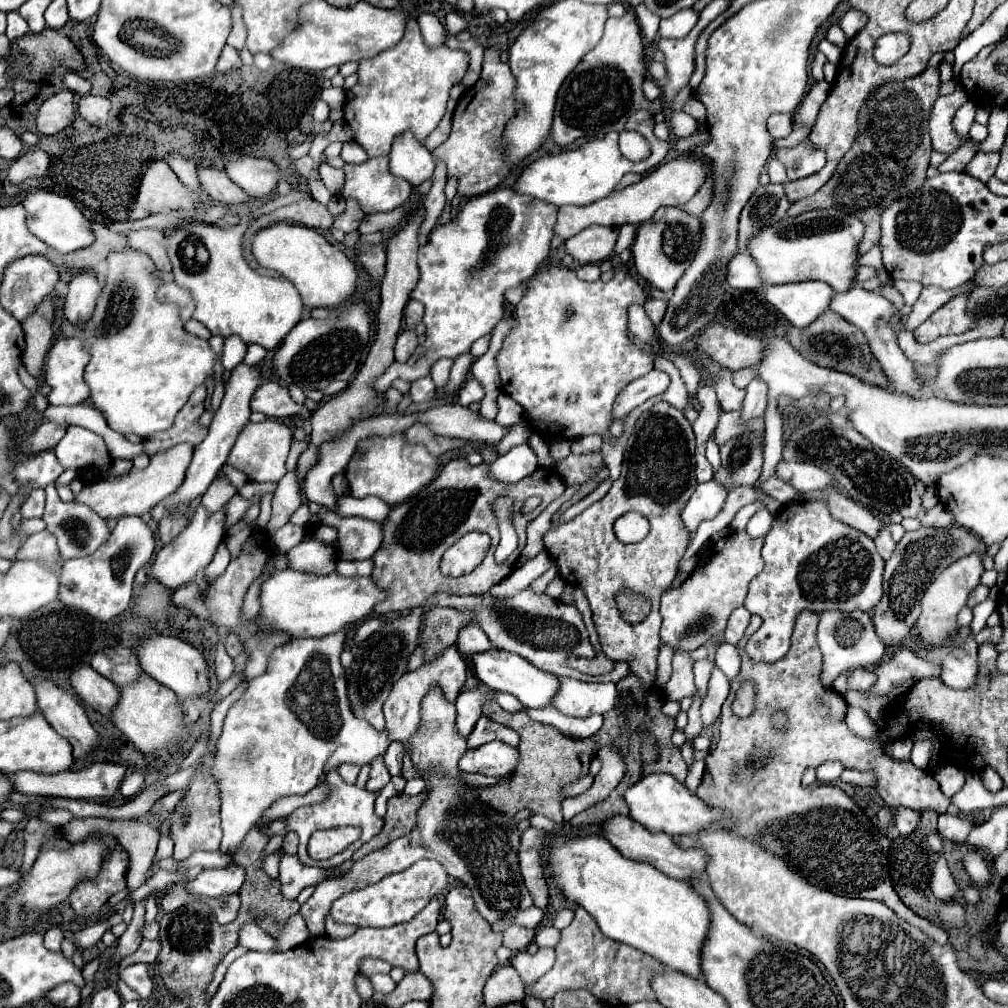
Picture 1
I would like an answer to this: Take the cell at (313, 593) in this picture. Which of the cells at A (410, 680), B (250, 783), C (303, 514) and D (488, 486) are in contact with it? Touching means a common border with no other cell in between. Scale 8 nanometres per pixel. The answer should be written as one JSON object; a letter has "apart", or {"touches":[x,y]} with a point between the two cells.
{"A":"apart","B":{"touches":[317,637]},"C":"apart","D":{"touches":[377,589]}}

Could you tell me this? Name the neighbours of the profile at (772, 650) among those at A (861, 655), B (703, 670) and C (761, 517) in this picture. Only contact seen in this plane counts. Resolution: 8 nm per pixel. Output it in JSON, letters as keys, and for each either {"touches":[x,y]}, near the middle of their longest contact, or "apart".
{"A":{"touches":[843,611]},"B":"apart","C":{"touches":[770,527]}}

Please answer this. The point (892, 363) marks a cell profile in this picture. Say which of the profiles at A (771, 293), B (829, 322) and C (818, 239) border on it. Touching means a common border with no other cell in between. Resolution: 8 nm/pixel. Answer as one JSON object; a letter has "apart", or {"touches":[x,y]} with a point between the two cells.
{"A":{"touches":[830,299]},"B":{"touches":[867,341]},"C":{"touches":[845,290]}}

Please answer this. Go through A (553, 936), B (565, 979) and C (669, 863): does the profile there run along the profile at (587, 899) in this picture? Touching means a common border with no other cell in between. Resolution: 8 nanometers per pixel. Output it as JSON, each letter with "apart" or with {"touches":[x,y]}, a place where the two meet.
{"A":"apart","B":{"touches":[619,940]},"C":{"touches":[640,862]}}

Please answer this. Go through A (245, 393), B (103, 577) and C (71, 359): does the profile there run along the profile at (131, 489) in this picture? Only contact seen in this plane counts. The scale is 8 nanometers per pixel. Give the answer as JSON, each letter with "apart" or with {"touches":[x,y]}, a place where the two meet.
{"A":{"touches":[185,473]},"B":{"touches":[127,514]},"C":"apart"}

